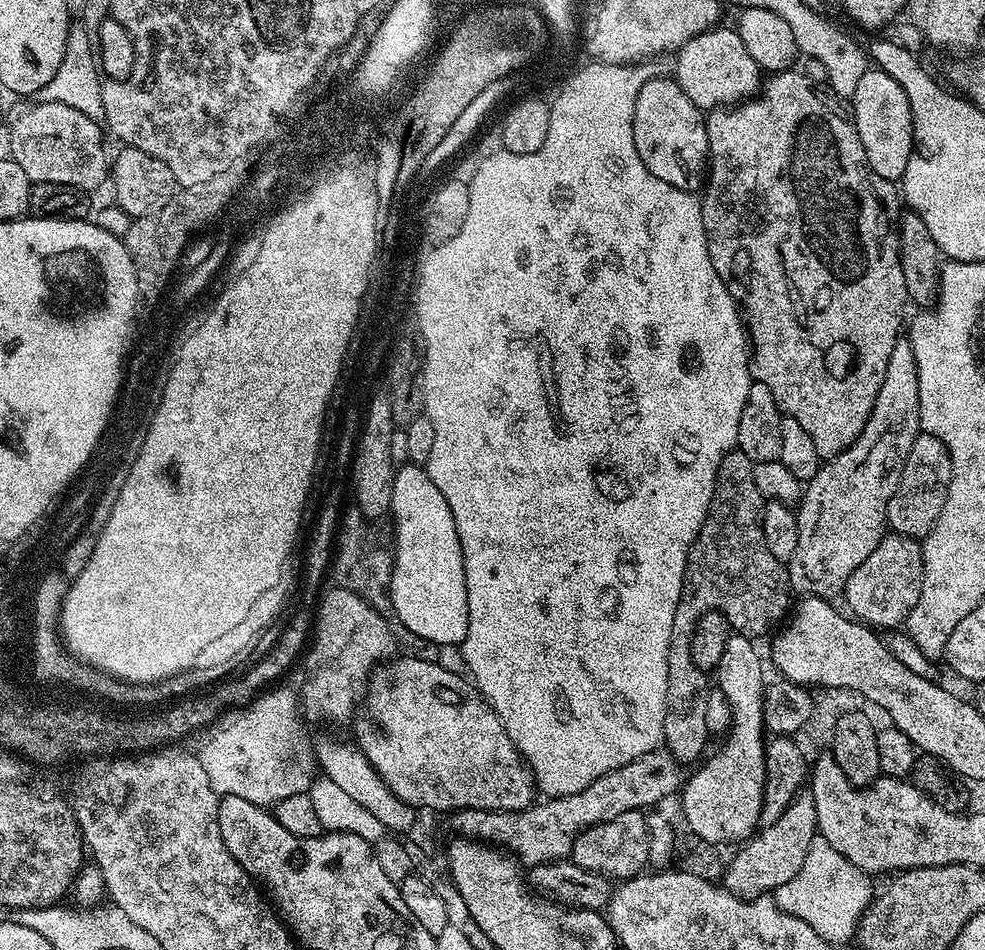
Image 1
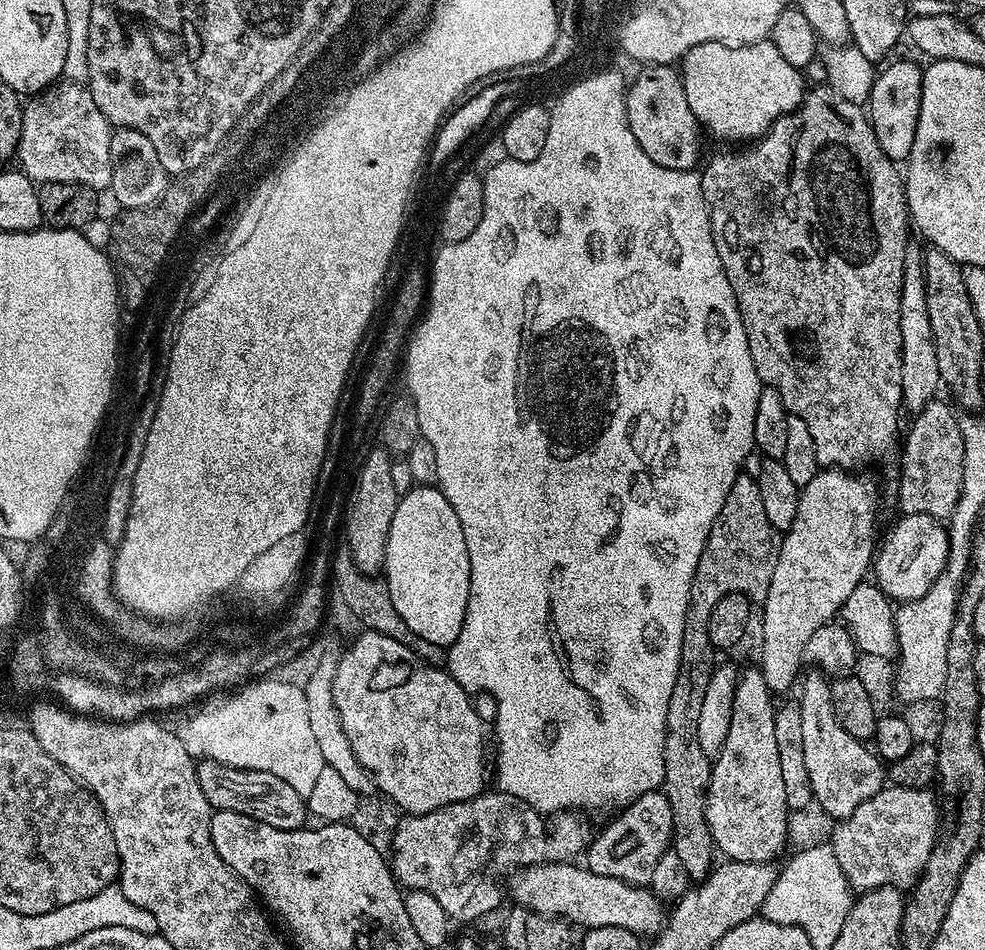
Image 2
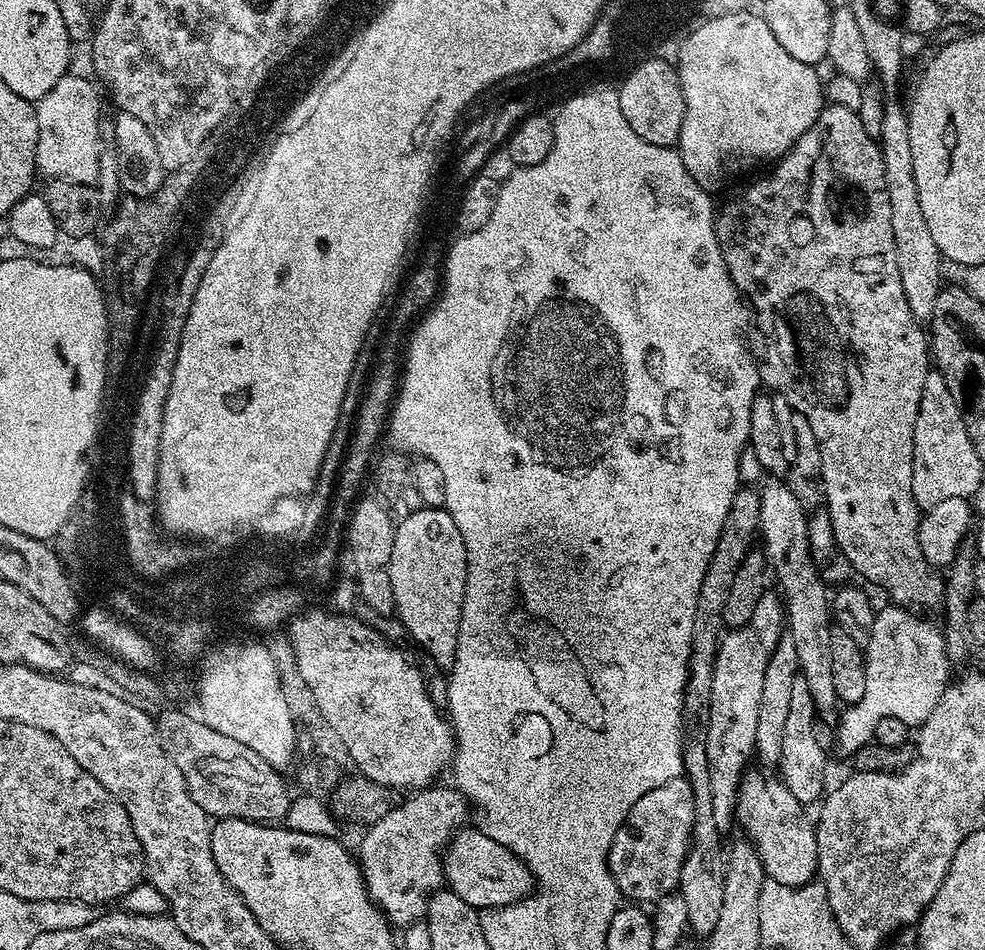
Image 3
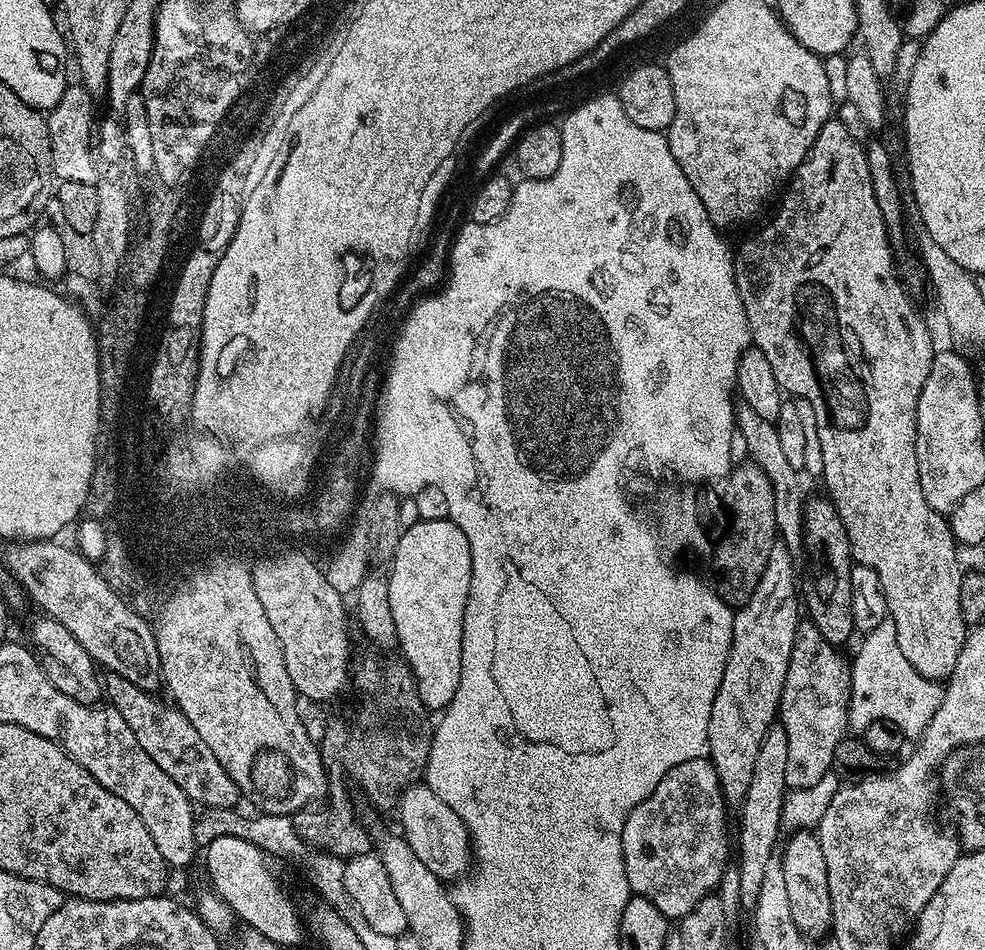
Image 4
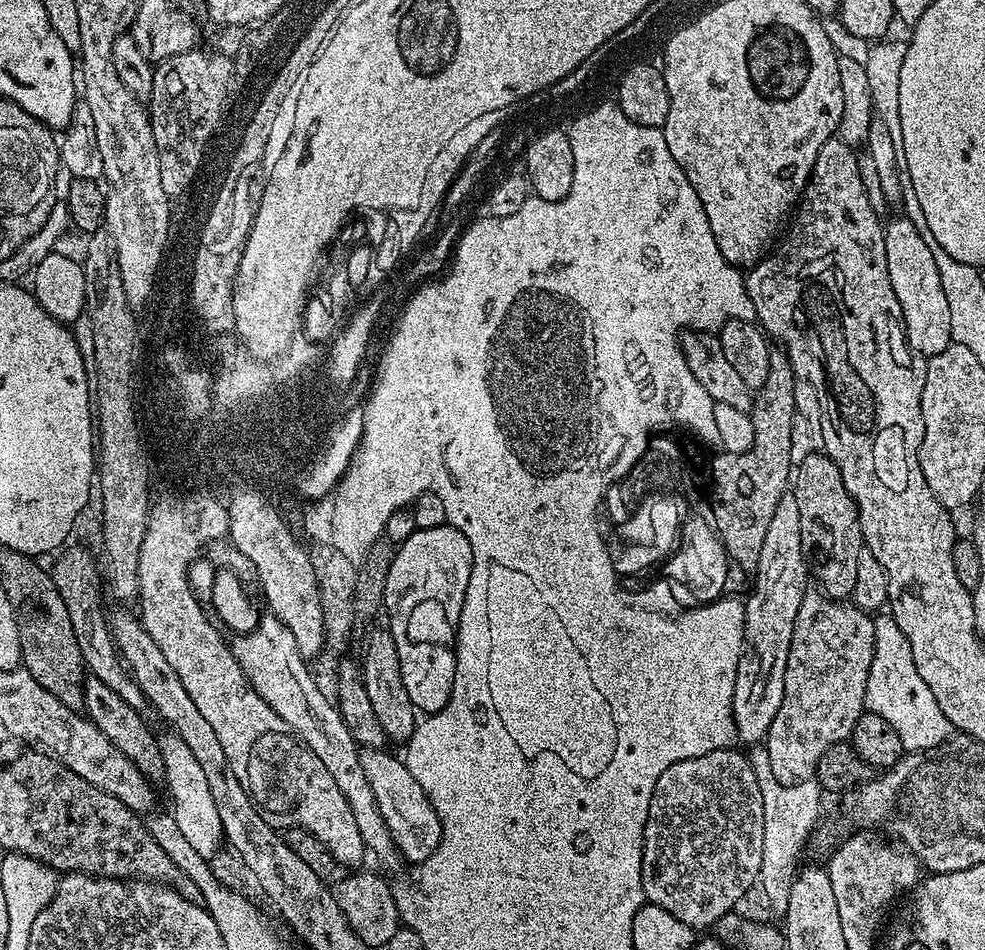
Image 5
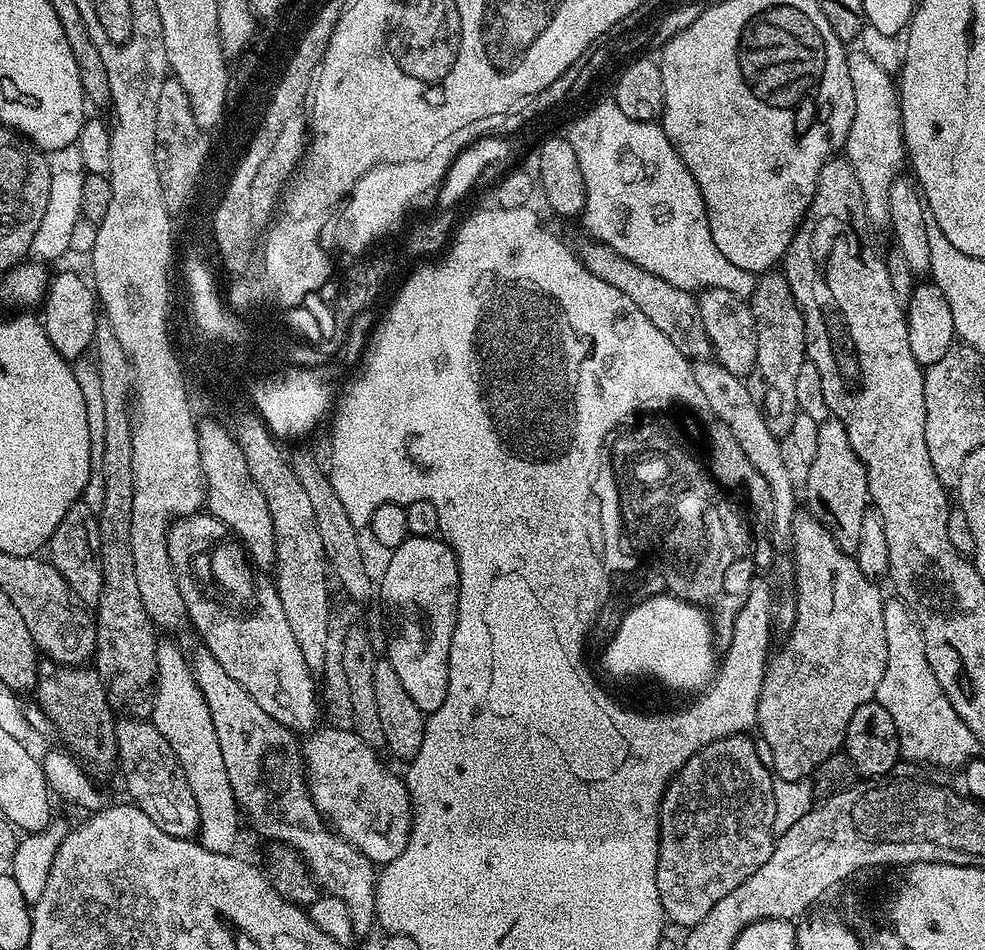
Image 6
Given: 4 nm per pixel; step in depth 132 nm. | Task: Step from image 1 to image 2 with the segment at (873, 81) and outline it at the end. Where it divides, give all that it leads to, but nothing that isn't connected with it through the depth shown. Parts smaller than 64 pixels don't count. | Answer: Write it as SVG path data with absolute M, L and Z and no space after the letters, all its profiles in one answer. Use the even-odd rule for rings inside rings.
M900 60L887 66L885 65L882 68L885 69L883 71L881 69L875 75L875 80L866 103L866 111L883 153L890 157L893 162L904 162L907 161L909 154L913 150L914 134L917 132L918 114L921 110L923 67L910 60Z

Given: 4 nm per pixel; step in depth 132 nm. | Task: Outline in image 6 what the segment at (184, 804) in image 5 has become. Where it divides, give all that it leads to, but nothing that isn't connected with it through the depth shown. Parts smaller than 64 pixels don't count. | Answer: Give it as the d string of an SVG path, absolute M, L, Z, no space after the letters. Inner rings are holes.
M164 642L156 645L156 701L154 702L154 710L151 714L152 725L158 730L158 734L162 734L162 738L166 738L166 742L170 742L170 750L174 750L174 754L178 758L178 762L182 766L182 770L186 774L186 782L190 782L190 790L194 794L194 802L198 802L198 818L200 819L200 830L198 833L198 843L206 850L214 850L218 854L229 854L236 844L236 839L240 836L240 820L242 824L242 813L240 806L234 798L234 790L230 790L230 777L226 774L226 762L222 762L222 749L218 747L218 734L214 734L214 720L210 718L210 710L204 701L202 690L198 690L196 679L192 677L192 669L190 660L187 655L180 653L180 648L176 644L164 644Z

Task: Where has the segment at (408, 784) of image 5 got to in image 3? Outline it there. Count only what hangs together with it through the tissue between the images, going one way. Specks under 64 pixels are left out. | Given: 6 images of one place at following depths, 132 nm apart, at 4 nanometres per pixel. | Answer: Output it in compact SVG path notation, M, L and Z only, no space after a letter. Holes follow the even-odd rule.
M465 826L452 837L442 856L447 887L462 902L477 910L497 908L523 900L534 891L534 877L523 860L519 860L506 846L494 842L479 827Z

